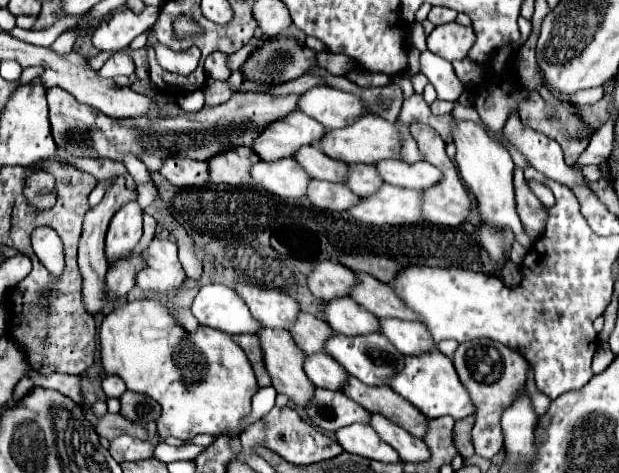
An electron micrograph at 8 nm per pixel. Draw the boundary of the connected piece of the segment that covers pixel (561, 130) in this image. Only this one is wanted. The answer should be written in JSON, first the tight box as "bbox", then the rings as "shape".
{"bbox":[519,93,590,165],"shape":[[[530,93],[530,99],[520,103],[519,117],[524,127],[546,135],[550,133],[550,137],[560,143],[568,165],[576,163],[578,155],[586,149],[590,141],[590,131],[574,115],[570,101],[564,101],[560,107],[554,109],[544,103],[540,93]]]}

